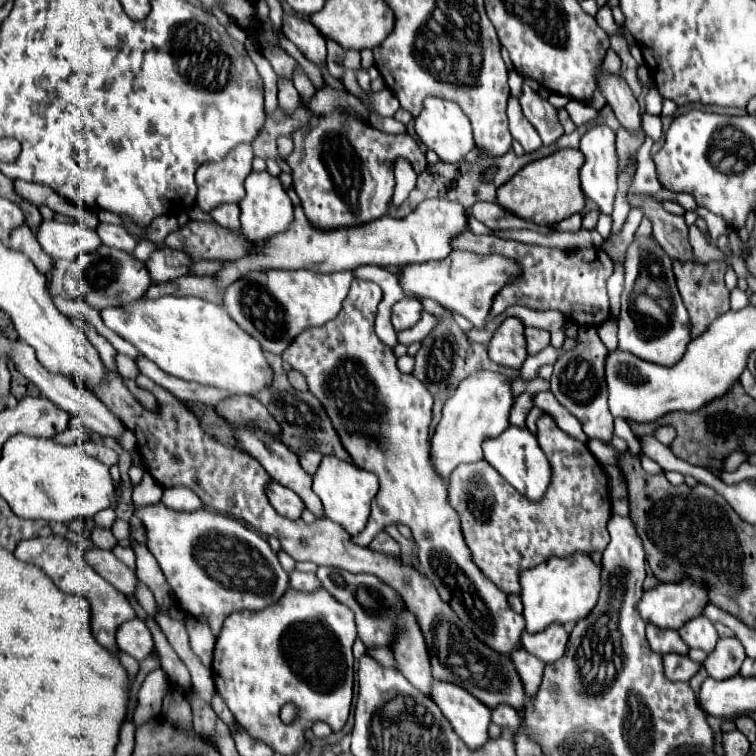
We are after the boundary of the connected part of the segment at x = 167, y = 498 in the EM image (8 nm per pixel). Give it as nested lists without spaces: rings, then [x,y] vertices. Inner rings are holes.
[[[173,487],[163,491],[163,505],[179,511],[195,511],[201,507],[199,497],[193,495],[187,487]]]

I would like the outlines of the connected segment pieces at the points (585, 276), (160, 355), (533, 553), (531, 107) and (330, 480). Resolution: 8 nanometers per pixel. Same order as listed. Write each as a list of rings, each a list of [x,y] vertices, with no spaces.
[[[465,231],[461,237],[457,237],[453,241],[453,247],[463,251],[475,251],[481,255],[499,253],[503,257],[517,259],[519,265],[523,267],[523,277],[495,295],[491,317],[503,313],[511,305],[525,305],[537,311],[545,311],[545,309],[561,311],[565,317],[569,317],[577,325],[595,327],[609,319],[609,299],[607,299],[605,283],[613,275],[615,267],[611,259],[607,257],[607,253],[599,247],[561,251],[551,247],[525,245],[519,241],[495,237],[495,235],[475,235],[471,231]]]
[[[165,295],[159,299],[141,297],[133,303],[127,303],[123,307],[107,307],[101,313],[101,319],[105,327],[113,329],[117,335],[121,335],[125,341],[129,341],[133,347],[137,347],[147,359],[159,365],[159,369],[167,371],[173,377],[195,381],[219,389],[227,389],[235,395],[251,395],[255,391],[261,391],[271,383],[273,371],[265,361],[265,355],[259,347],[259,341],[247,335],[229,315],[223,307],[195,297],[173,297]]]
[[[541,415],[537,419],[537,441],[551,463],[551,487],[547,489],[547,495],[543,495],[543,503],[527,503],[527,499],[523,499],[523,495],[519,495],[515,487],[511,487],[485,459],[459,465],[449,477],[449,503],[461,517],[463,537],[467,541],[467,547],[471,549],[475,565],[501,591],[511,595],[519,595],[521,571],[537,567],[553,555],[565,557],[575,551],[603,551],[609,543],[607,521],[611,515],[611,497],[607,473],[603,471],[603,467],[597,463],[587,445],[565,435],[549,415]]]
[[[523,85],[519,103],[523,107],[523,115],[537,129],[545,145],[553,145],[563,135],[563,127],[557,119],[557,109],[549,105],[549,101],[543,99],[539,93],[535,93],[529,85]]]
[[[323,457],[319,471],[315,471],[313,475],[313,491],[323,501],[325,519],[331,519],[333,523],[341,523],[341,527],[349,535],[357,535],[363,531],[367,523],[369,511],[371,511],[371,499],[379,491],[379,481],[375,473],[359,469],[353,463],[347,463],[335,457]]]

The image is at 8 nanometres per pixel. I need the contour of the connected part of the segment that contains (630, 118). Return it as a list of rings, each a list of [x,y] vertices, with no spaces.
[[[601,69],[597,71],[597,83],[603,91],[603,95],[607,97],[607,103],[613,107],[615,117],[619,119],[621,127],[629,133],[639,133],[641,131],[641,109],[639,103],[635,99],[635,95],[631,93],[629,85],[625,83],[625,79],[621,79],[619,75],[603,75]]]

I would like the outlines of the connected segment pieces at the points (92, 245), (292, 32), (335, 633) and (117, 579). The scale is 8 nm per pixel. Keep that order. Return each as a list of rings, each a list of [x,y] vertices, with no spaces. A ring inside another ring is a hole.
[[[43,221],[37,229],[37,241],[51,259],[75,259],[79,253],[95,251],[101,245],[99,235],[83,223]]]
[[[283,15],[282,32],[291,41],[297,45],[297,49],[311,61],[315,63],[321,71],[325,69],[325,41],[321,31],[313,25],[307,23],[299,17],[291,17],[291,15]]]
[[[287,589],[287,595],[279,599],[273,607],[265,607],[263,611],[237,611],[229,615],[223,623],[221,635],[215,643],[213,655],[213,679],[219,695],[231,709],[233,717],[243,723],[243,727],[257,739],[269,743],[277,753],[289,755],[301,749],[305,743],[303,731],[313,725],[313,721],[321,719],[331,725],[333,731],[339,731],[351,709],[353,699],[353,653],[351,647],[357,639],[355,619],[349,607],[343,607],[331,593],[319,589],[315,593],[303,593],[295,589]],[[285,703],[293,703],[297,707],[295,723],[285,725],[279,719],[279,711]]]
[[[95,547],[91,551],[85,551],[85,561],[127,599],[135,597],[135,589],[139,583],[137,573],[127,565],[123,565],[111,551],[103,551]]]

